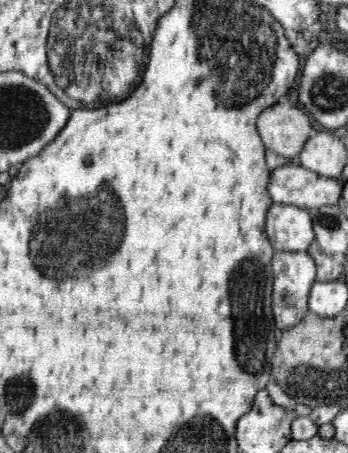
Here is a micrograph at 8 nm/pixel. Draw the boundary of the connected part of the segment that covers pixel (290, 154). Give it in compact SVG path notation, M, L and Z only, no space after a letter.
M277 102L261 111L257 130L266 150L273 150L289 161L296 161L309 138L310 115L289 102Z

